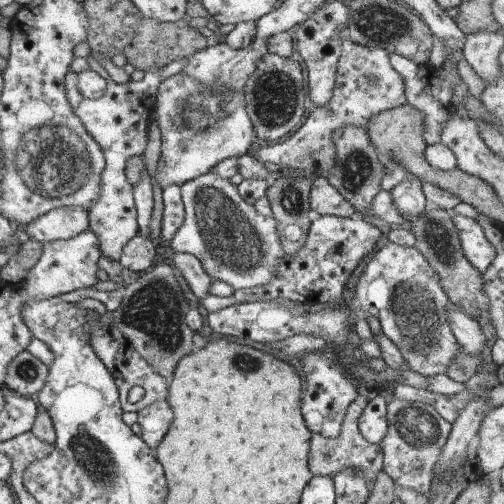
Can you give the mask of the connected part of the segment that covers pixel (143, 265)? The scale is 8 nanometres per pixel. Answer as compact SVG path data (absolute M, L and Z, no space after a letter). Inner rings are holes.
M137 234L128 241L120 257L121 266L134 272L144 272L150 269L156 256L152 239Z

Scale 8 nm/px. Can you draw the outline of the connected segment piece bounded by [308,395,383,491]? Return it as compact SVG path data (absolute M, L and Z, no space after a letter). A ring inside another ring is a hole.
M358 395L356 400L350 404L346 416L344 417L340 436L329 439L321 434L311 433L308 466L313 476L325 476L333 478L346 469L358 469L364 473L367 487L371 491L379 472L383 470L383 452L380 445L369 443L359 431L358 419L364 408L368 404L369 398Z

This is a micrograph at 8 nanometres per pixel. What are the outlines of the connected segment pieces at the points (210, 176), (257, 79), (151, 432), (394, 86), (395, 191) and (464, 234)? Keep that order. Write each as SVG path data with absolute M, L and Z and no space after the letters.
M212 171L185 182L180 190L185 217L170 242L172 250L196 256L213 281L227 282L235 293L238 289L256 288L260 282L267 283L285 254L273 217L260 215L254 205L242 200L230 179Z
M266 53L258 62L256 70L248 77L244 94L248 106L246 112L260 140L276 142L300 126L302 116L306 112L304 102L307 94L304 84L302 66L292 57Z
M166 400L156 401L137 413L137 422L142 428L142 440L153 450L168 432L173 412Z
M344 35L337 62L335 87L329 103L312 110L306 118L306 124L300 126L298 132L288 136L284 142L255 150L252 156L280 168L300 168L300 172L305 172L308 178L324 177L324 173L328 173L333 164L336 164L336 144L333 143L336 129L346 128L350 124L366 130L373 116L406 103L405 80L390 65L388 52L354 44Z
M404 179L391 190L396 208L408 222L429 208L424 196L423 183L419 179Z
M452 214L451 219L458 231L459 241L468 262L483 275L497 255L495 248L489 243L476 219L456 214Z

